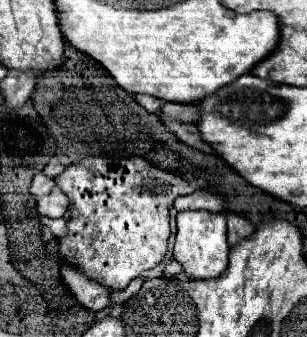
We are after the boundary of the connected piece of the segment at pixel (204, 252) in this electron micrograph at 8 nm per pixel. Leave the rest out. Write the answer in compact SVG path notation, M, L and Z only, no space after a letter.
M184 211L178 213L178 233L174 243L174 259L182 265L184 273L192 279L214 279L228 267L228 241L226 219L222 213L210 211Z

